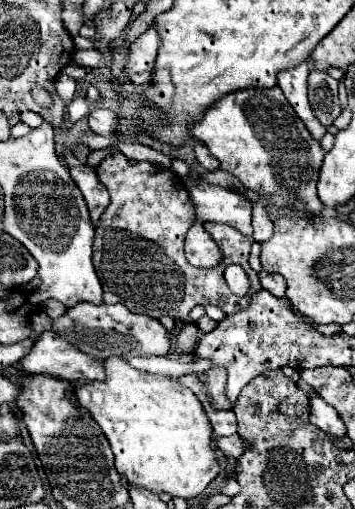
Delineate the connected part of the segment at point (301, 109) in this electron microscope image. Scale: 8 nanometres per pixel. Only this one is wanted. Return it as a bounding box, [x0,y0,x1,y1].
[278,63,326,139]

